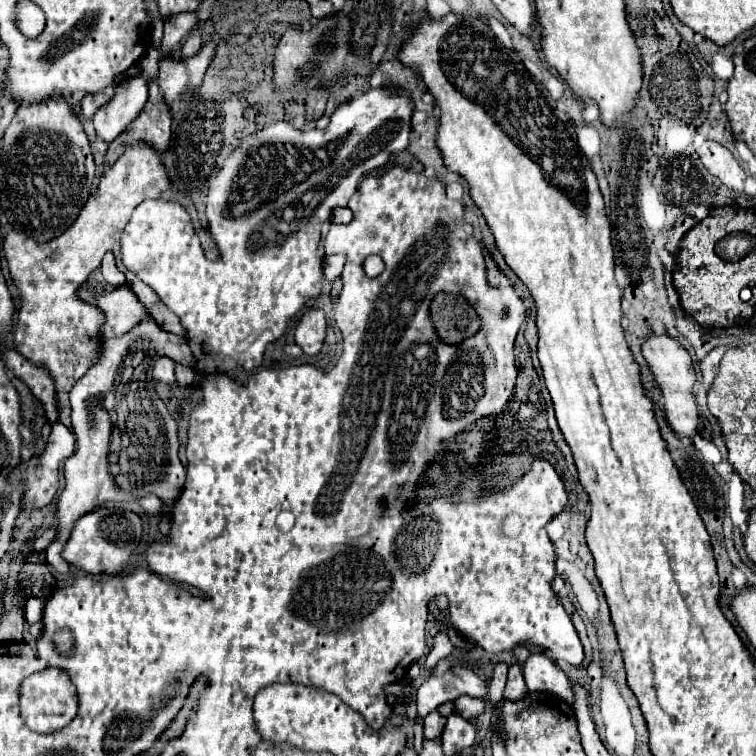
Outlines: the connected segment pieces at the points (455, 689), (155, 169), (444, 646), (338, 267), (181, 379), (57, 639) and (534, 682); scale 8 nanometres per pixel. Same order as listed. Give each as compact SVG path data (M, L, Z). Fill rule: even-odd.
M451 667L441 677L427 675L415 691L415 705L419 717L435 711L439 705L453 701L461 695L485 697L487 685L467 667Z
M137 141L127 149L101 177L95 193L89 195L77 221L53 241L37 243L25 233L11 231L3 239L3 251L9 263L11 277L21 293L21 311L15 325L15 349L35 365L45 365L51 371L57 391L71 391L71 387L97 363L101 349L101 325L103 313L89 303L79 301L77 289L87 281L89 273L101 267L101 259L107 251L113 251L118 259L117 269L124 273L127 285L145 305L147 313L165 329L179 337L185 337L177 315L167 309L157 293L141 283L131 271L123 267L120 253L121 231L129 223L135 207L145 199L175 197L175 189L165 171L161 153L145 141Z
M439 631L439 633L435 635L435 641L433 641L433 649L429 651L429 655L427 655L427 659L425 659L425 669L431 671L431 669L437 665L437 661L443 659L443 657L447 657L451 651L453 651L453 643L449 641L447 633Z
M343 254L326 255L323 262L323 274L327 282L332 283L338 277L346 263L346 256ZM325 261L326 261L326 274L325 274Z
M177 363L177 385L179 387L185 387L185 389L189 389L189 385L193 385L195 383L195 379L193 379L193 371L189 369L189 367L185 367L185 365L179 365Z
M63 629L63 631L57 631L53 635L53 645L57 649L57 653L61 655L69 655L73 651L73 635L69 633L69 629Z
M533 653L523 665L523 675L529 691L547 691L573 705L573 689L567 675L543 653Z

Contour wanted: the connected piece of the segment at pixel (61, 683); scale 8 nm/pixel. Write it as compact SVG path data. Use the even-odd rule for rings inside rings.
M45 669L23 679L19 687L19 709L25 725L37 733L53 733L77 715L77 693L69 675L61 669Z

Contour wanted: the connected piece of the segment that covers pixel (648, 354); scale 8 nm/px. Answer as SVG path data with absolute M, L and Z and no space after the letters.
M649 335L643 345L641 345L641 353L655 377L655 383L663 395L663 407L665 407L665 415L667 421L671 425L671 429L679 435L679 437L693 437L693 433L699 431L701 427L701 417L695 409L695 395L693 395L693 385L697 381L695 377L695 369L691 363L689 353L685 351L685 347L669 337L669 335Z

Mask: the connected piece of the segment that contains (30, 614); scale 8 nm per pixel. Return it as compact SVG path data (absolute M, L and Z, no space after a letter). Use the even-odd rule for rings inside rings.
M29 597L27 599L27 605L25 605L25 617L27 617L27 623L39 623L41 619L41 613L43 613L43 601L41 599L35 599L35 597Z

